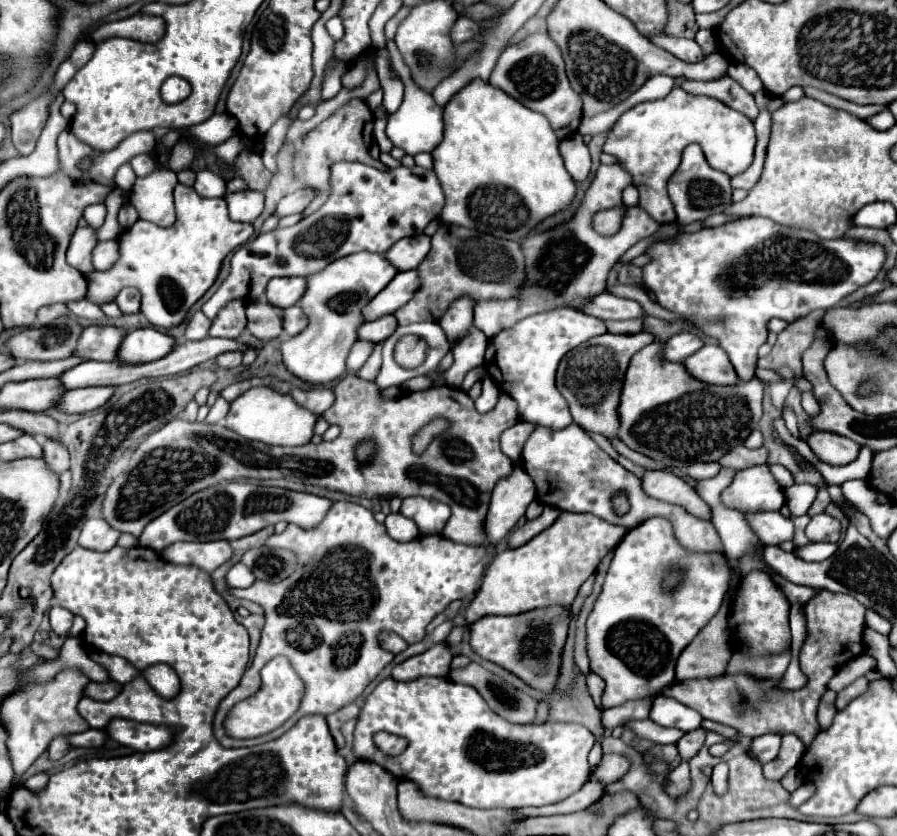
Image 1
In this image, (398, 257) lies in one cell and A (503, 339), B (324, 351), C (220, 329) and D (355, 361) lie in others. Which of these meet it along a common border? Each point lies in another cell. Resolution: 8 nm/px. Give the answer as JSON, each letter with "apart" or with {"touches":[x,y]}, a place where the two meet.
{"A":"apart","B":{"touches":[390,263]},"C":"apart","D":"apart"}

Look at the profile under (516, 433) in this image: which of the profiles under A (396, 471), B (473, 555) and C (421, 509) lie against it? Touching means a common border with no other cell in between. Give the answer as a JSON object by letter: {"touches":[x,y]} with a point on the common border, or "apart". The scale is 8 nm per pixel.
{"A":{"touches":[500,443]},"B":"apart","C":"apart"}

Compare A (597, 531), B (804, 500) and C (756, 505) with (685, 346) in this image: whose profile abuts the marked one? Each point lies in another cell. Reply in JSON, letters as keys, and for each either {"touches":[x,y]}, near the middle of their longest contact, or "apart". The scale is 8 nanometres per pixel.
{"A":"apart","B":"apart","C":"apart"}

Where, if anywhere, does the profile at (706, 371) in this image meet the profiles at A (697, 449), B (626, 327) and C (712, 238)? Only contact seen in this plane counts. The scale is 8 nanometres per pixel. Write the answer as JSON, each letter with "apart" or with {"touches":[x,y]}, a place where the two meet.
{"A":{"touches":[705,382]},"B":"apart","C":{"touches":[729,360]}}

